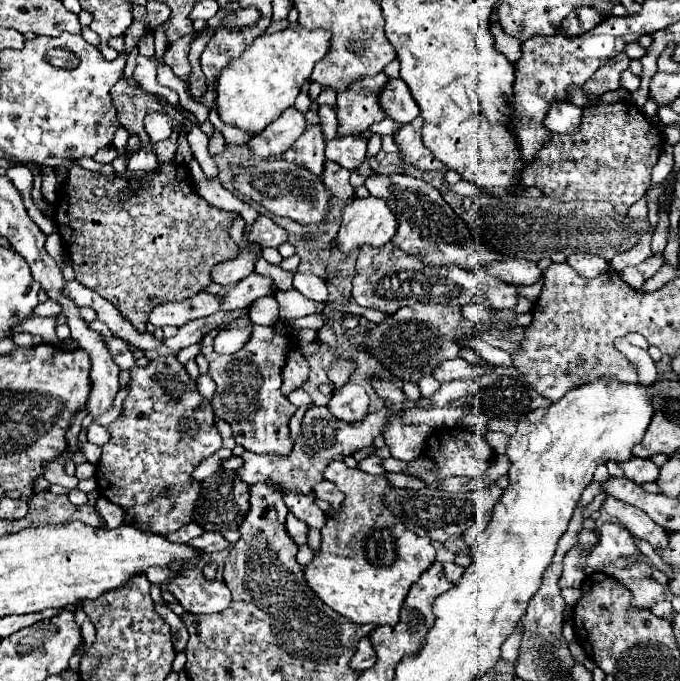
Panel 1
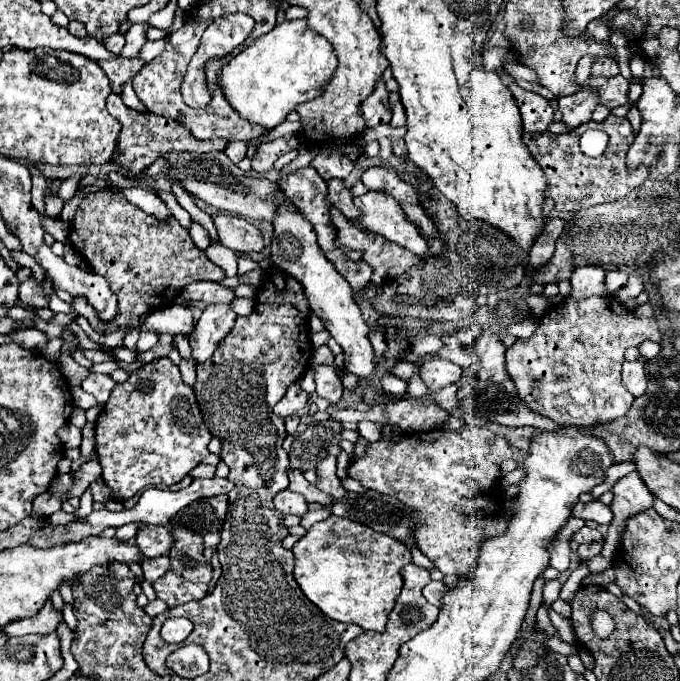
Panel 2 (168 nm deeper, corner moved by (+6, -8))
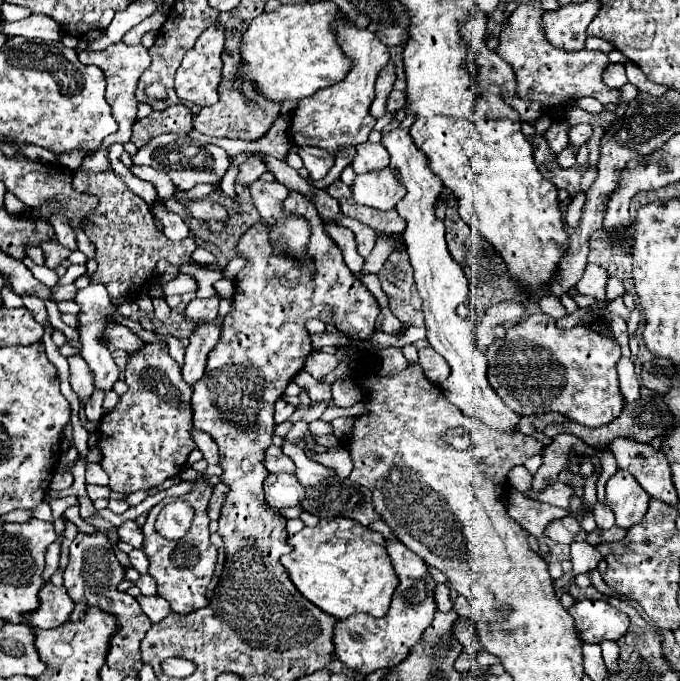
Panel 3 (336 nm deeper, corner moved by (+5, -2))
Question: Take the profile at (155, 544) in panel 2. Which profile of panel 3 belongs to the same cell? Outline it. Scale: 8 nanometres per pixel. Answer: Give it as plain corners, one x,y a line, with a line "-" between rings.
126,521
126,525
122,525
118,529
118,537
120,541
130,543
134,549
142,549
144,547
144,537
142,537
142,529
136,521

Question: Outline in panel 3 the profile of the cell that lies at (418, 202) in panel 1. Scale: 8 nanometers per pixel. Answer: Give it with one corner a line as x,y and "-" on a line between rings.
362,143
358,147
358,153
352,161
352,167
356,173
368,173
368,171
380,171
390,165
390,157
382,143

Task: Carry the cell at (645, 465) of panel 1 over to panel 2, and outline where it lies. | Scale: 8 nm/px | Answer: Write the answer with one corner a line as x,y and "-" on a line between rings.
635,471
613,485
613,523
609,523
609,535
605,535
605,545
601,551
603,557
613,559
613,553
619,547
621,533
625,531
627,521
633,515
647,511
653,505
653,499
655,497
647,491
645,483

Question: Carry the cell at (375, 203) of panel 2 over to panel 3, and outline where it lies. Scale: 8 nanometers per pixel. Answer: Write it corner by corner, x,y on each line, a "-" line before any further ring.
382,169
358,175
352,185
352,197
358,205
372,205
380,211
390,211
404,197
406,189
398,183
394,171

